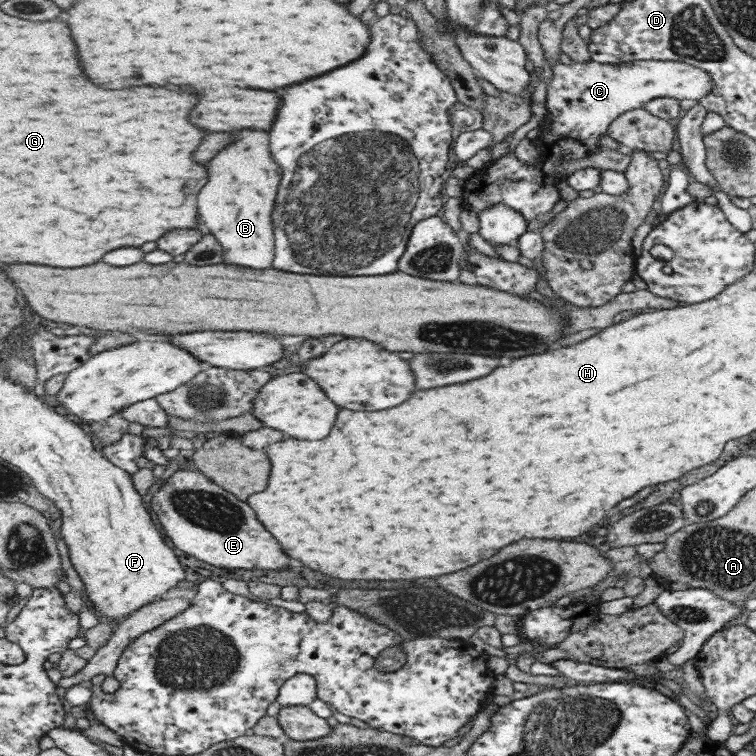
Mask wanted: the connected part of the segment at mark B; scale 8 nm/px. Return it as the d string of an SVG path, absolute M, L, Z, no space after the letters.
M241 130L237 134L239 138L207 164L211 166L211 182L199 194L199 212L223 245L225 262L261 270L271 266L276 254L274 211L282 166L271 152L269 132Z

